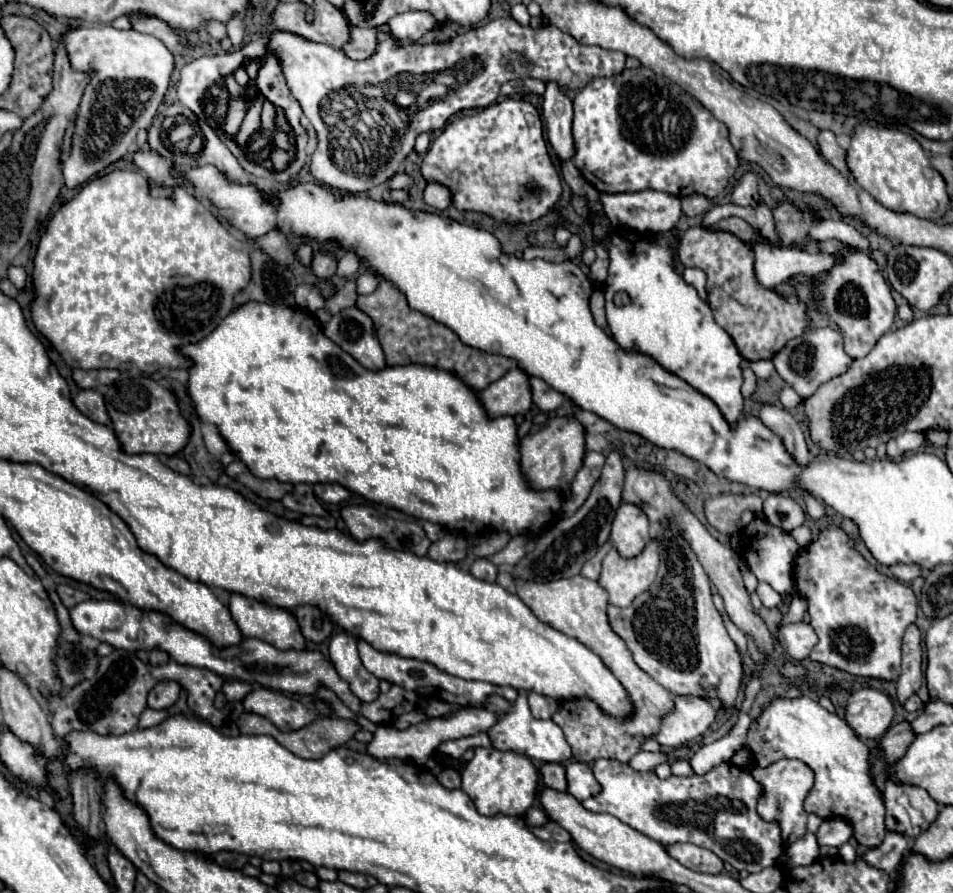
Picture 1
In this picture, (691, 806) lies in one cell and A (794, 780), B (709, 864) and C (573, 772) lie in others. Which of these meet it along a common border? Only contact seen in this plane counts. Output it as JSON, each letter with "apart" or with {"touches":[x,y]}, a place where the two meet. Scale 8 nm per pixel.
{"A":{"touches":[757,810]},"B":{"touches":[697,845]},"C":{"touches":[597,781]}}

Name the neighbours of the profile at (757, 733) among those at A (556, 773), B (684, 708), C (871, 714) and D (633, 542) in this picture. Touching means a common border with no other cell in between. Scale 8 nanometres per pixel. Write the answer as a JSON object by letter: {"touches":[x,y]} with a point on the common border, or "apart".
{"A":"apart","B":"apart","C":{"touches":[853,730]},"D":"apart"}

